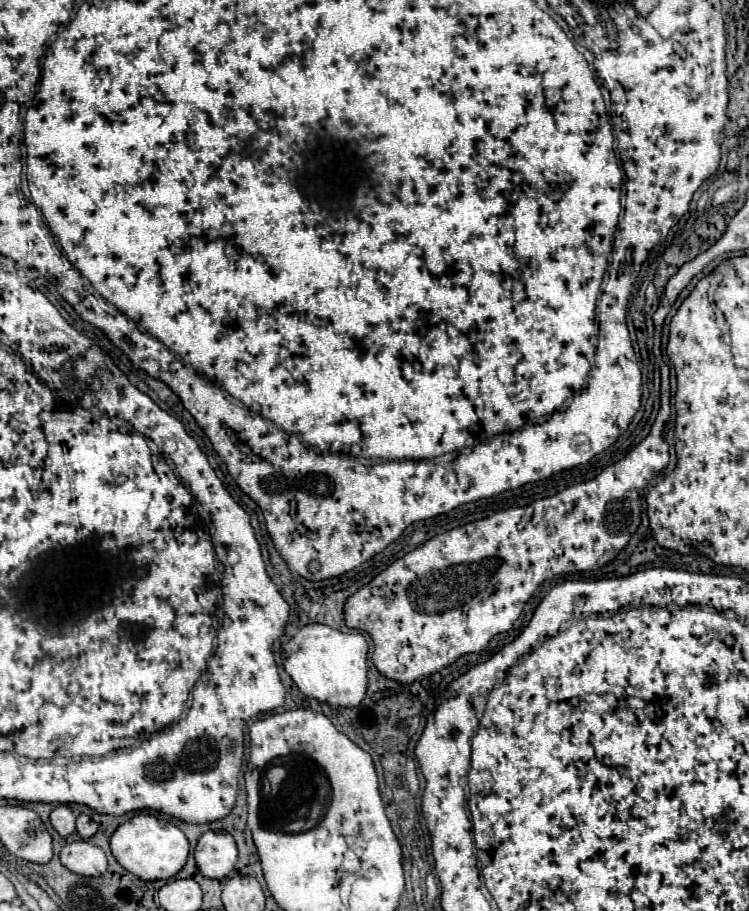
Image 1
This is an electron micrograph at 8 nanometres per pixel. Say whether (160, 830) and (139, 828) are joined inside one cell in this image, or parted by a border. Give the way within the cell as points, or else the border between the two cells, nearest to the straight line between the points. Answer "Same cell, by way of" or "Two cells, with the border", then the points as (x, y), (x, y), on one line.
Same cell, by way of (150, 834)

